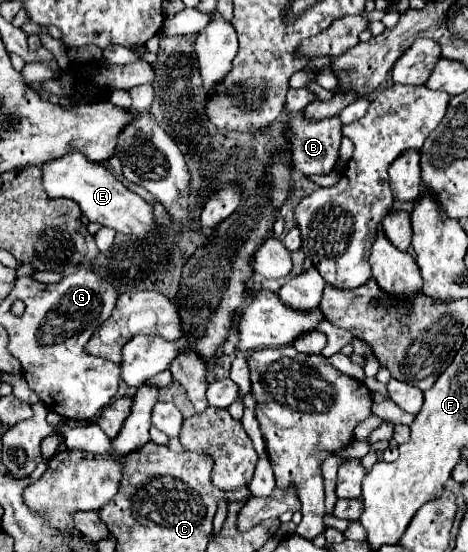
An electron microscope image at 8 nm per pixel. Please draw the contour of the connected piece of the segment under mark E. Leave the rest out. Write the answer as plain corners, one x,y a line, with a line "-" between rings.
70,151
62,159
46,163
42,169
42,187
50,199
72,199
80,205
82,213
90,221
98,221
104,227
112,227
120,233
130,235
146,235
154,227
154,215
150,203
146,203
140,195
132,193
126,185
122,185
102,163
94,163
82,155
82,151

